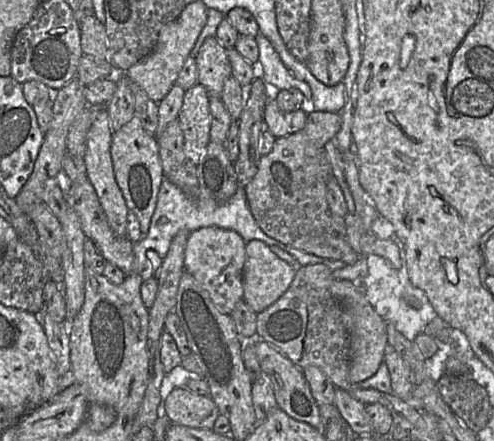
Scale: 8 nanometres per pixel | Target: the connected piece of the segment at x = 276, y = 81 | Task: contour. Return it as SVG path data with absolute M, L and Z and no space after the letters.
M261 33L255 36L255 40L259 49L259 59L251 64L256 70L256 76L261 77L272 91L297 88L307 100L311 100L310 86L297 79L286 68L270 40Z

